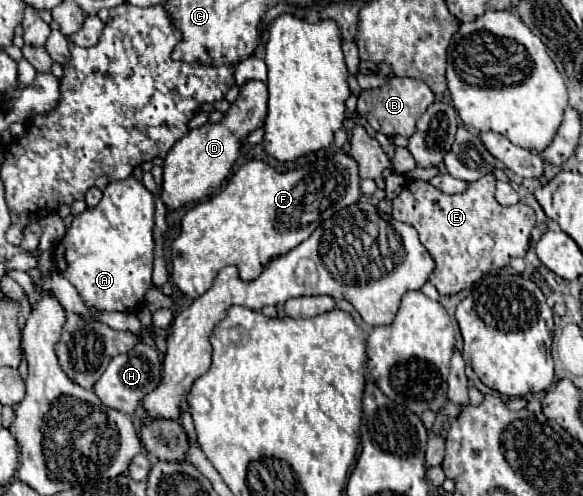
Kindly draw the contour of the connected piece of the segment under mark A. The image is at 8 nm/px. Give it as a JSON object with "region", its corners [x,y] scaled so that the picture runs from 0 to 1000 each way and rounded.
{"region":[[[221,357],[214,365],[194,365],[180,377],[177,401],[163,421],[149,421],[125,442],[118,466],[94,498],[94,534],[111,563],[118,563],[139,603],[173,627],[235,627],[242,619],[245,595],[259,571],[262,546],[262,393],[245,377],[245,369]]]}

